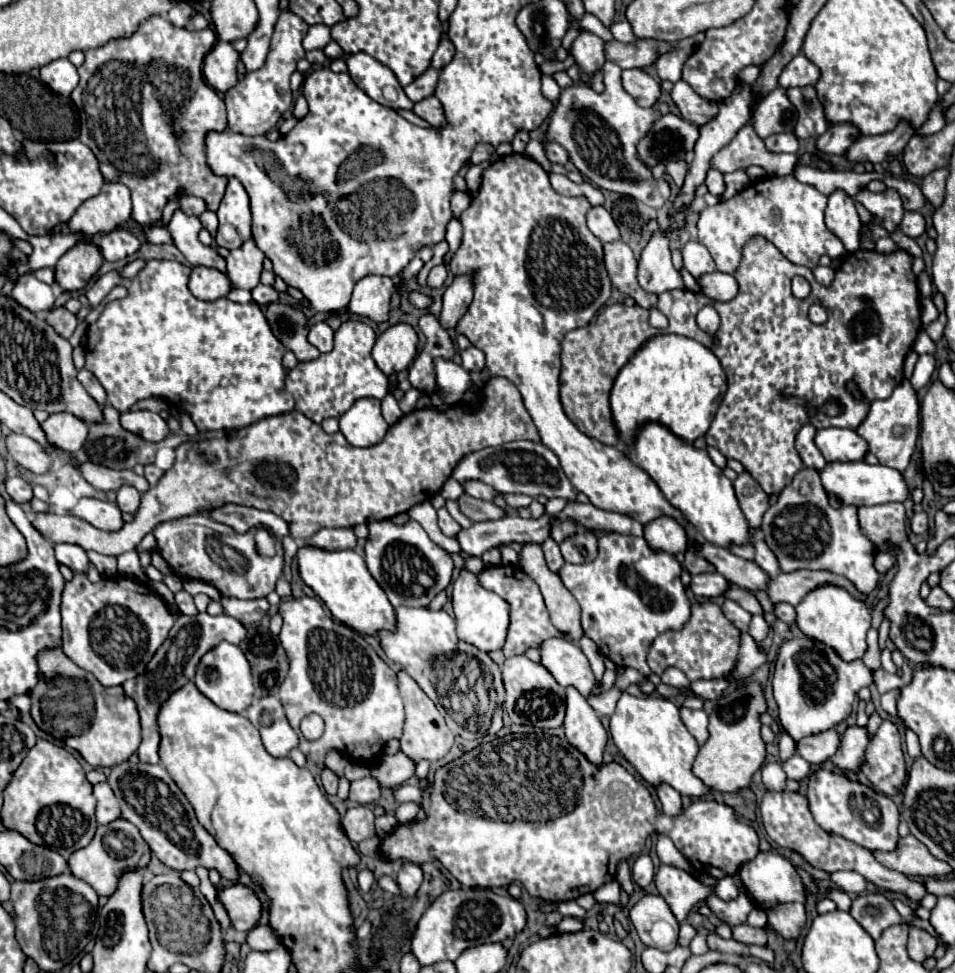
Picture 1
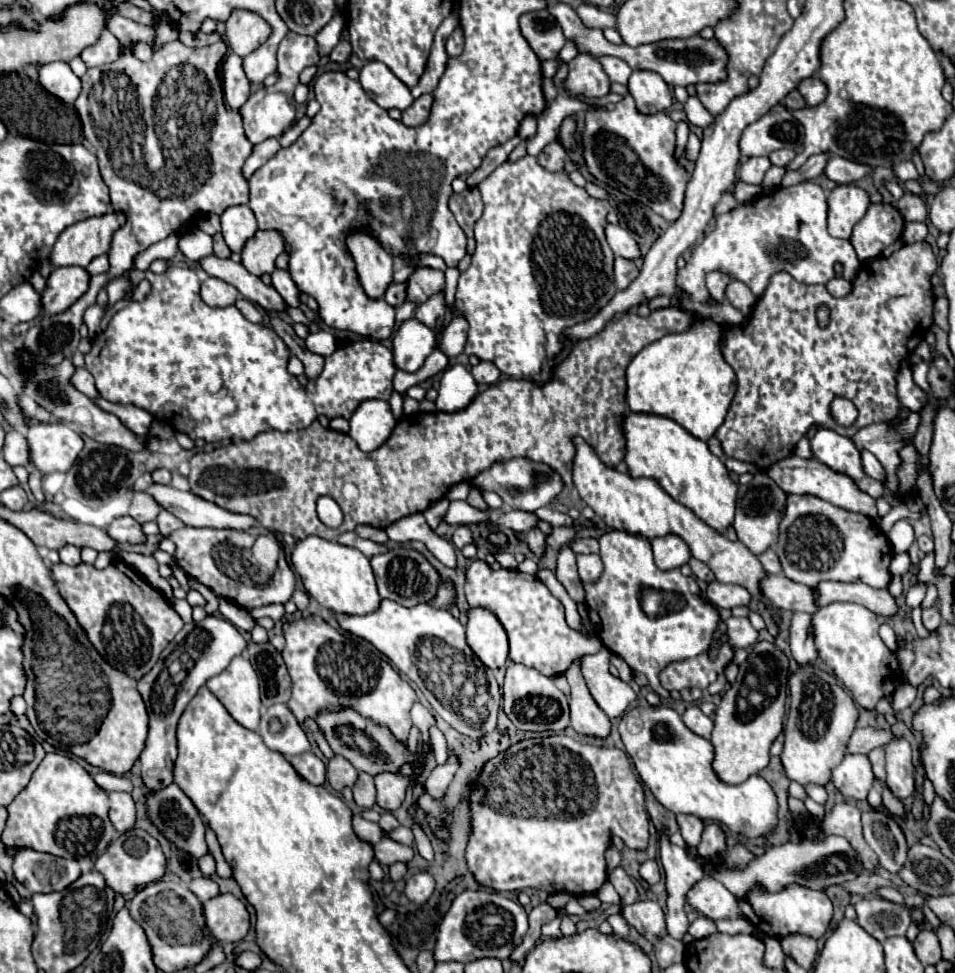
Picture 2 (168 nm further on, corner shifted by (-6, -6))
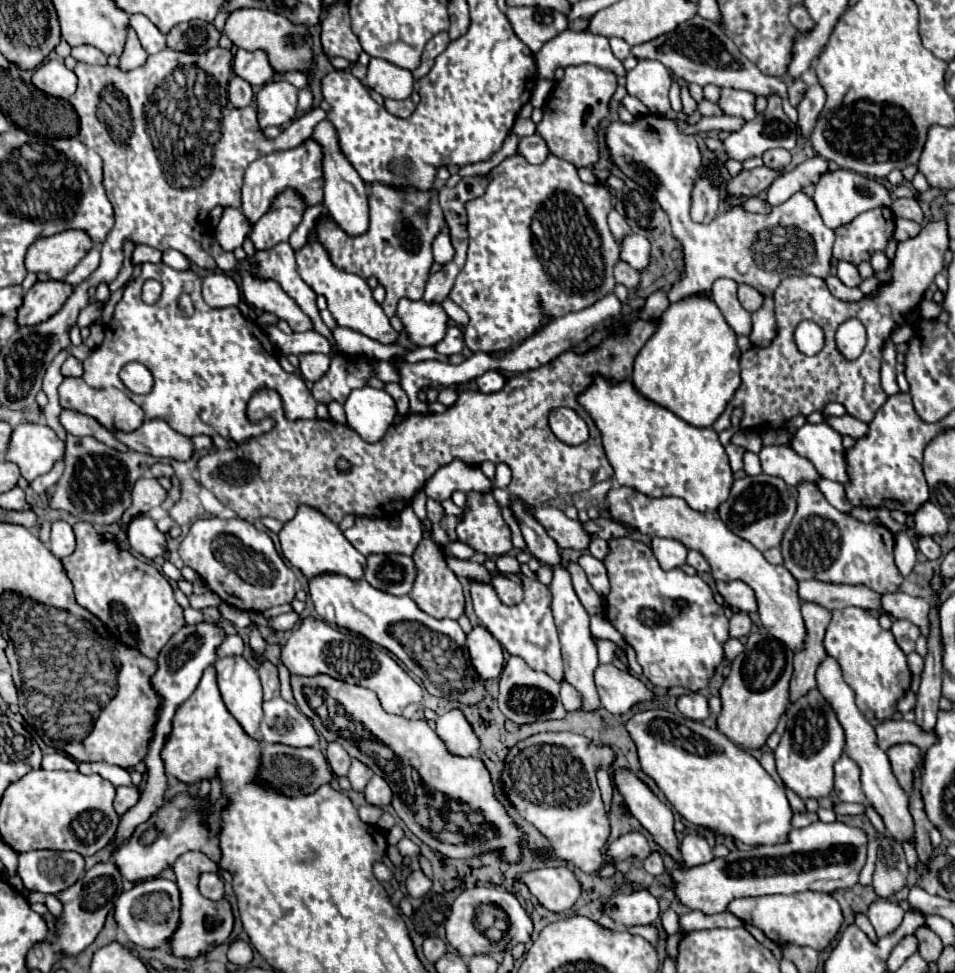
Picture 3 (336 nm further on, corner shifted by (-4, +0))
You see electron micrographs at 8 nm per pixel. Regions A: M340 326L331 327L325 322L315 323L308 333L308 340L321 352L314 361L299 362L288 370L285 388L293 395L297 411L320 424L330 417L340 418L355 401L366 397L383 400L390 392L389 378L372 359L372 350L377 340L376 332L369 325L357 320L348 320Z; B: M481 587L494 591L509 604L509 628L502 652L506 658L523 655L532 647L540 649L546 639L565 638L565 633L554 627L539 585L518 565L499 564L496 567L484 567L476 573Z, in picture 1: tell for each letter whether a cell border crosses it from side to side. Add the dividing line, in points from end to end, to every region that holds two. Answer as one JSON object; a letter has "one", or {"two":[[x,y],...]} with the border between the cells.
{"A":{"two":[[335,327],[333,330],[332,348],[321,353]]},"B":"one"}

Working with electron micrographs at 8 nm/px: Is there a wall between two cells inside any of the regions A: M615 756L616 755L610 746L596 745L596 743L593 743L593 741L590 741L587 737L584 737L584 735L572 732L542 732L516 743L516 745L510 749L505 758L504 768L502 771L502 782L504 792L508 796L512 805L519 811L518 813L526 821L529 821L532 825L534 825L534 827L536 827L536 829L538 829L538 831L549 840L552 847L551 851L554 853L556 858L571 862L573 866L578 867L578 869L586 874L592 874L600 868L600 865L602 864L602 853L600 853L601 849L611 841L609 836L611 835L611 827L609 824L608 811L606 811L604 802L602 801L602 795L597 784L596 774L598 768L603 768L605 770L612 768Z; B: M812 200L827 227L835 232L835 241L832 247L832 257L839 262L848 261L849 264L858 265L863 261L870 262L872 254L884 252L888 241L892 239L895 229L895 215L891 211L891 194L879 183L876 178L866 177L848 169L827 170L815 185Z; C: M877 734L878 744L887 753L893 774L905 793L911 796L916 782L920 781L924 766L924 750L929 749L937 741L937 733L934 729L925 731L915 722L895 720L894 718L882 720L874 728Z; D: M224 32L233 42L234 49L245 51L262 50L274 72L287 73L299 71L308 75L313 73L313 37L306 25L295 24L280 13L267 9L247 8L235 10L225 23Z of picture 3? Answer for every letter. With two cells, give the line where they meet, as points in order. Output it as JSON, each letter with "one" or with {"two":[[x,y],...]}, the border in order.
{"A":"one","B":{"two":[[889,208],[886,206],[870,208],[860,212],[850,221],[841,224],[834,230]]},"C":{"two":[[923,750],[915,744],[900,742],[893,744],[885,751]]},"D":"one"}

